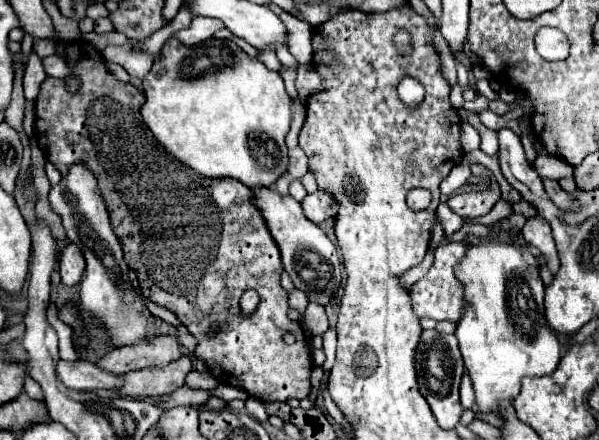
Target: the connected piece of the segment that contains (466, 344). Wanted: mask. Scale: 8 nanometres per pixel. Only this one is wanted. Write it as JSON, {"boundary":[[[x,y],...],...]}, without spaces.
{"boundary":[[[494,228],[480,244],[468,244],[454,274],[464,284],[464,310],[454,334],[472,378],[476,404],[482,412],[498,414],[498,402],[514,400],[524,376],[552,374],[562,358],[560,342],[544,318],[540,268],[520,232]]]}

